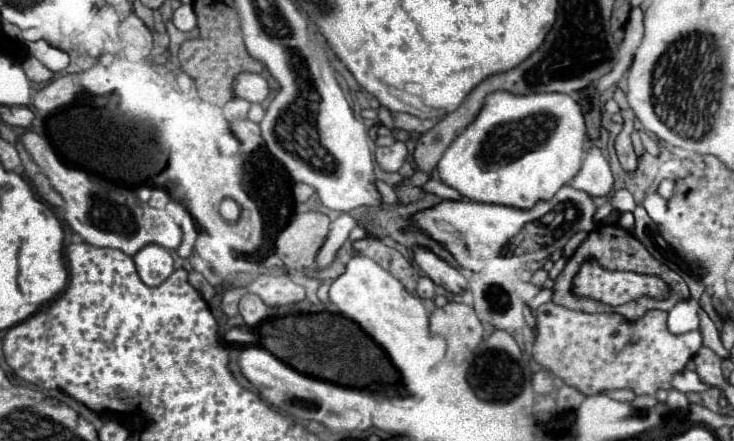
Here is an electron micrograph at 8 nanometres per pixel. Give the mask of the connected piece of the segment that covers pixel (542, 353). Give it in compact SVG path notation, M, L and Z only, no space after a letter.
M544 303L536 309L536 343L534 343L534 361L544 369L552 371L566 385L580 389L584 395L598 395L614 389L632 389L636 395L654 395L658 389L672 389L672 375L680 373L694 353L702 347L702 333L690 331L684 335L674 335L666 327L666 311L652 309L638 321L628 321L620 313L582 313L564 309L556 303Z

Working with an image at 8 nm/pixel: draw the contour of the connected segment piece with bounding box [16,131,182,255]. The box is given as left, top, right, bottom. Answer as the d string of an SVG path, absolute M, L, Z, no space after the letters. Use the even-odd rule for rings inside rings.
M26 131L20 135L16 143L18 155L22 159L24 177L34 187L36 195L52 207L64 211L64 221L78 233L86 243L94 247L110 247L120 249L128 255L136 255L144 245L156 243L164 249L178 249L182 241L182 229L178 223L162 209L150 209L148 203L140 201L132 191L108 185L94 175L88 175L80 169L66 167L48 147L48 141L34 131ZM150 229L154 229L154 237L150 237Z

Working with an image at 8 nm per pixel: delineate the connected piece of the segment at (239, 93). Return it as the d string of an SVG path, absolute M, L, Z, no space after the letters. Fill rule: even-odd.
M240 73L232 81L234 97L246 99L250 103L262 103L268 97L268 83L262 75L256 73Z

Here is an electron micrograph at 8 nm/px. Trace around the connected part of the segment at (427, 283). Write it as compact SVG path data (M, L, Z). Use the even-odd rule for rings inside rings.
M420 277L416 293L418 293L422 299L434 299L434 283L432 283L432 279Z

